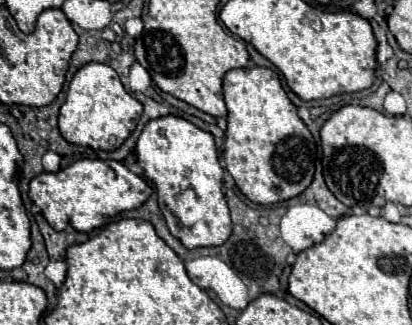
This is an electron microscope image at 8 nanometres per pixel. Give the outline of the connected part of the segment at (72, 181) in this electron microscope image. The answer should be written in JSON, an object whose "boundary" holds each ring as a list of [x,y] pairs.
{"boundary":[[[81,159],[57,173],[41,173],[29,183],[29,197],[41,209],[43,217],[55,231],[73,227],[75,231],[93,231],[103,227],[115,215],[137,209],[151,195],[147,181],[129,171],[119,161]]]}

